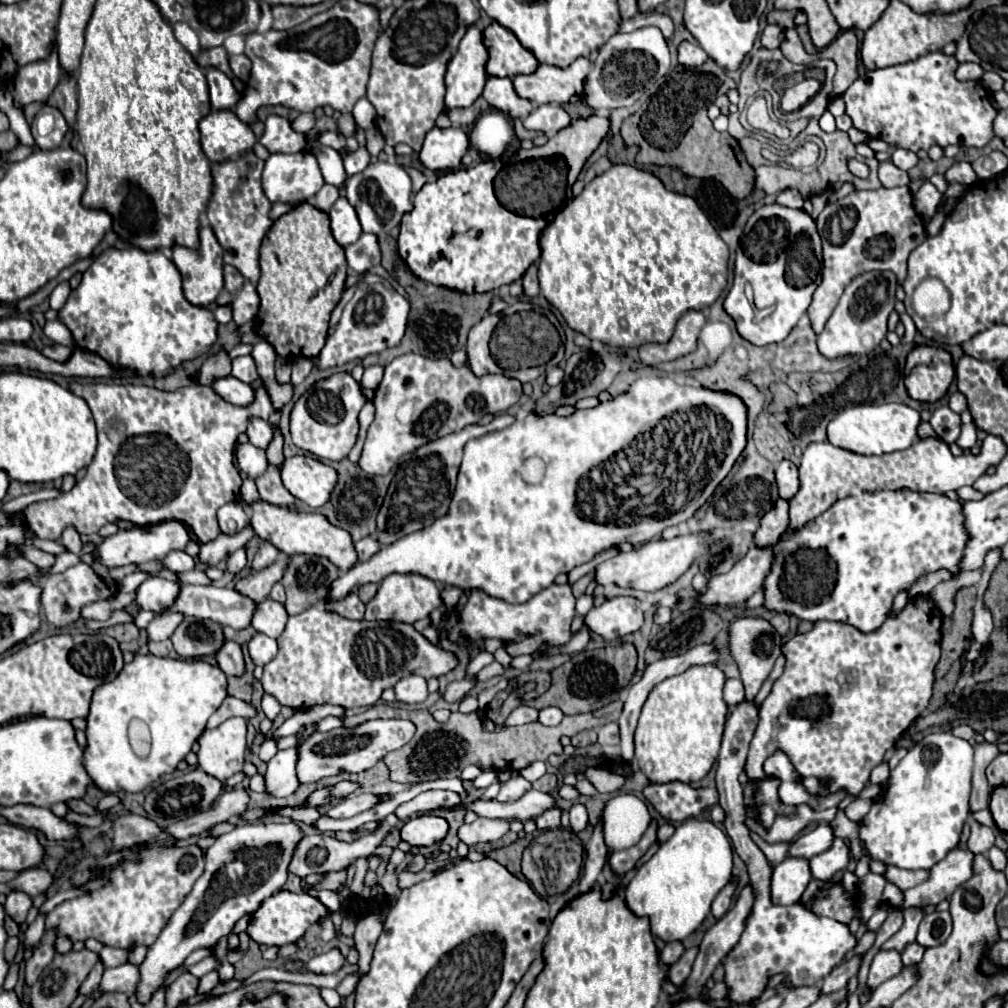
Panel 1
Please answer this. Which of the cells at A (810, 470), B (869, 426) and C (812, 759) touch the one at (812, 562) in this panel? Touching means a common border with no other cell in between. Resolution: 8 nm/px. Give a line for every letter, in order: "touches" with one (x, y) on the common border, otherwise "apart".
A: touches (863, 492)
B: apart
C: touches (853, 626)

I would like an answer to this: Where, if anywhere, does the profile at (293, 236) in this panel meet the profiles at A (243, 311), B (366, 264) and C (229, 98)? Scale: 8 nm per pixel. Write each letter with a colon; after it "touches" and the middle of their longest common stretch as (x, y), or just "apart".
A: touches (259, 301)
B: touches (345, 258)
C: apart

